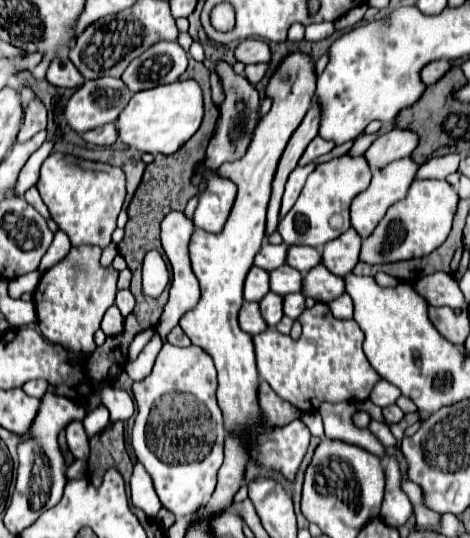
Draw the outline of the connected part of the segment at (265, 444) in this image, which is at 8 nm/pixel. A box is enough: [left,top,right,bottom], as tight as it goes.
[179,52,315,482]

